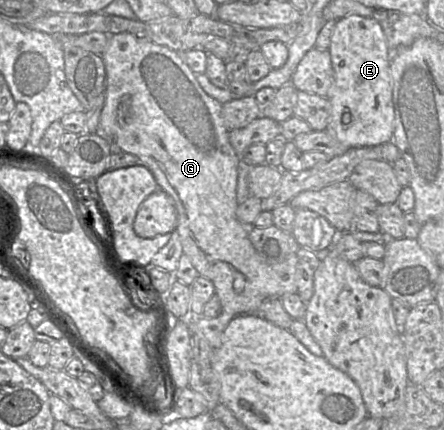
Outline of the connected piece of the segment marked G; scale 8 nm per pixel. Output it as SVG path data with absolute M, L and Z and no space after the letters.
M118 33L109 36L101 56L106 69L106 91L94 134L109 139L114 149L134 155L151 171L159 189L172 198L177 213L176 231L183 253L199 276L212 282L214 295L221 304L221 314L216 318L191 318L191 331L202 336L212 350L217 350L222 344L224 330L235 316L257 314L260 304L268 297L297 293L298 258L292 255L284 262L270 265L253 249L247 235L248 227L236 219L239 158L229 143L228 130L222 118L222 104L202 89L196 74L180 53L130 33Z

